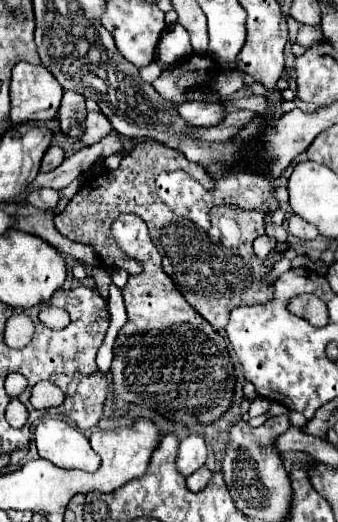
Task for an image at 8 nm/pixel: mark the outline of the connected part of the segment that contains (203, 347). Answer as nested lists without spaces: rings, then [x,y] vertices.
[[[133,213],[119,215],[111,225],[111,235],[127,257],[143,265],[143,271],[131,275],[125,289],[121,289],[127,307],[127,323],[115,339],[115,357],[111,365],[117,397],[113,417],[119,417],[127,403],[137,403],[189,427],[195,423],[217,421],[229,409],[235,389],[235,377],[231,377],[233,365],[225,347],[225,339],[205,319],[201,319],[201,315],[179,295],[173,281],[163,273],[162,257],[151,241],[147,225],[141,217]]]

